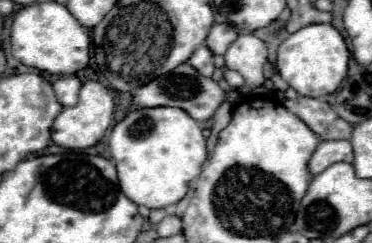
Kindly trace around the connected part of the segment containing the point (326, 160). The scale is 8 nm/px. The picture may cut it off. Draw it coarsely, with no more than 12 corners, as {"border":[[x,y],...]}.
{"border":[[325,140],[309,160],[311,174],[353,162],[349,140]]}

